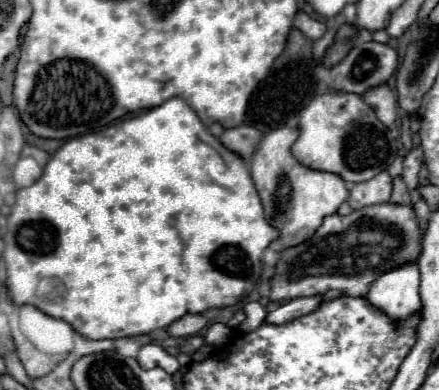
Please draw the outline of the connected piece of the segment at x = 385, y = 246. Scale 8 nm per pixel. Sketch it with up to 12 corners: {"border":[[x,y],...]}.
{"border":[[411,206],[327,216],[279,252],[273,302],[341,290],[365,296],[415,262]]}

